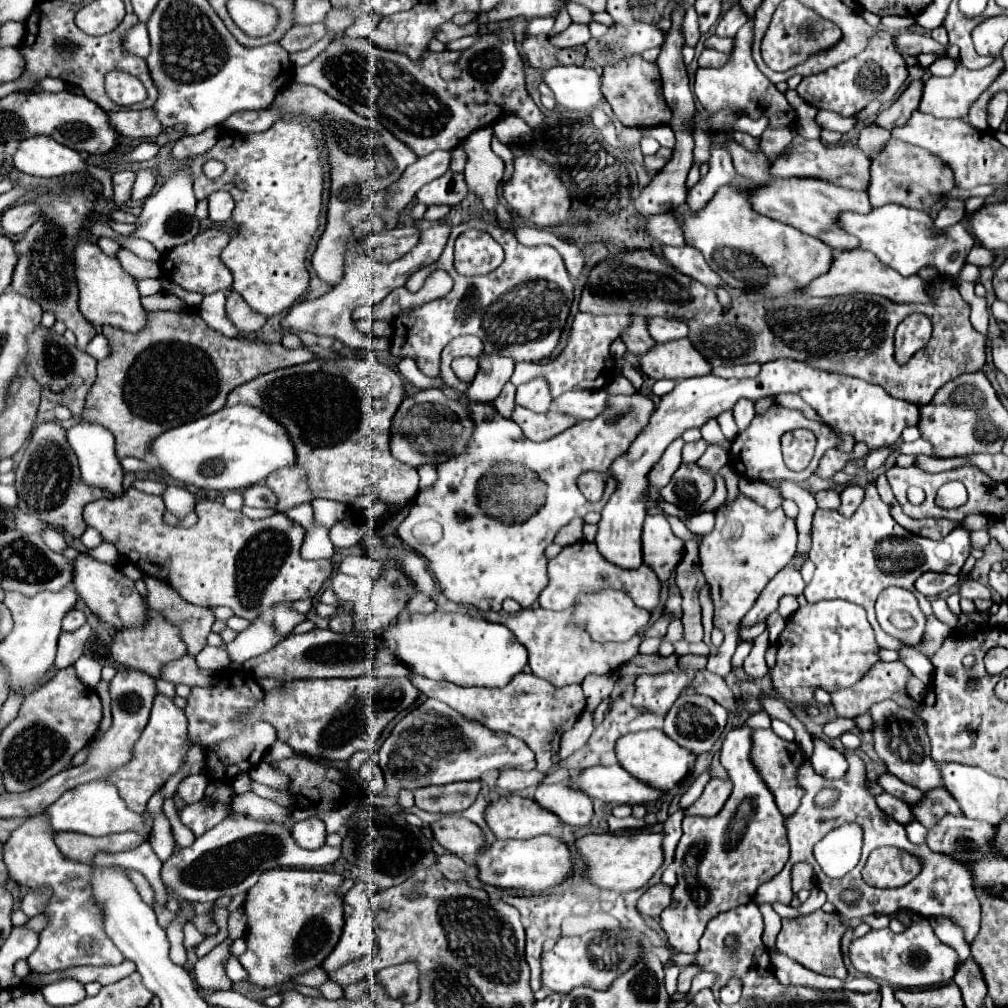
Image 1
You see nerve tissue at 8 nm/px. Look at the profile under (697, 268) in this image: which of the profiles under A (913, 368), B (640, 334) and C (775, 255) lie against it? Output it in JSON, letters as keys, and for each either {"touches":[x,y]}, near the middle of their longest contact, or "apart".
{"A":{"touches":[685,274]},"B":"apart","C":{"touches":[706,261]}}

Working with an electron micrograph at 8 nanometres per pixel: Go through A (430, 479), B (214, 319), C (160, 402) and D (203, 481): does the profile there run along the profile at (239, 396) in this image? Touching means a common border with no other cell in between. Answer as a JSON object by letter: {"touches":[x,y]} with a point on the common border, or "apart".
{"A":{"touches":[419,478]},"B":"apart","C":{"touches":[266,373]},"D":{"touches":[278,424]}}

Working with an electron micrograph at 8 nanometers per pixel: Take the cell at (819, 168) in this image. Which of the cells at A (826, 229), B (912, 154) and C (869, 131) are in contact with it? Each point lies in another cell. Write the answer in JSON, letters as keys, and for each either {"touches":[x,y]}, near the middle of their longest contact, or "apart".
{"A":{"touches":[822,180]},"B":{"touches":[869,174]},"C":{"touches":[862,151]}}

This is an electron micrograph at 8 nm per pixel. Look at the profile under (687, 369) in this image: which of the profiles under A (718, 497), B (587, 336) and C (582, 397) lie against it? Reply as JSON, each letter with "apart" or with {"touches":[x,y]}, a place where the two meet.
{"A":"apart","B":"apart","C":"apart"}

